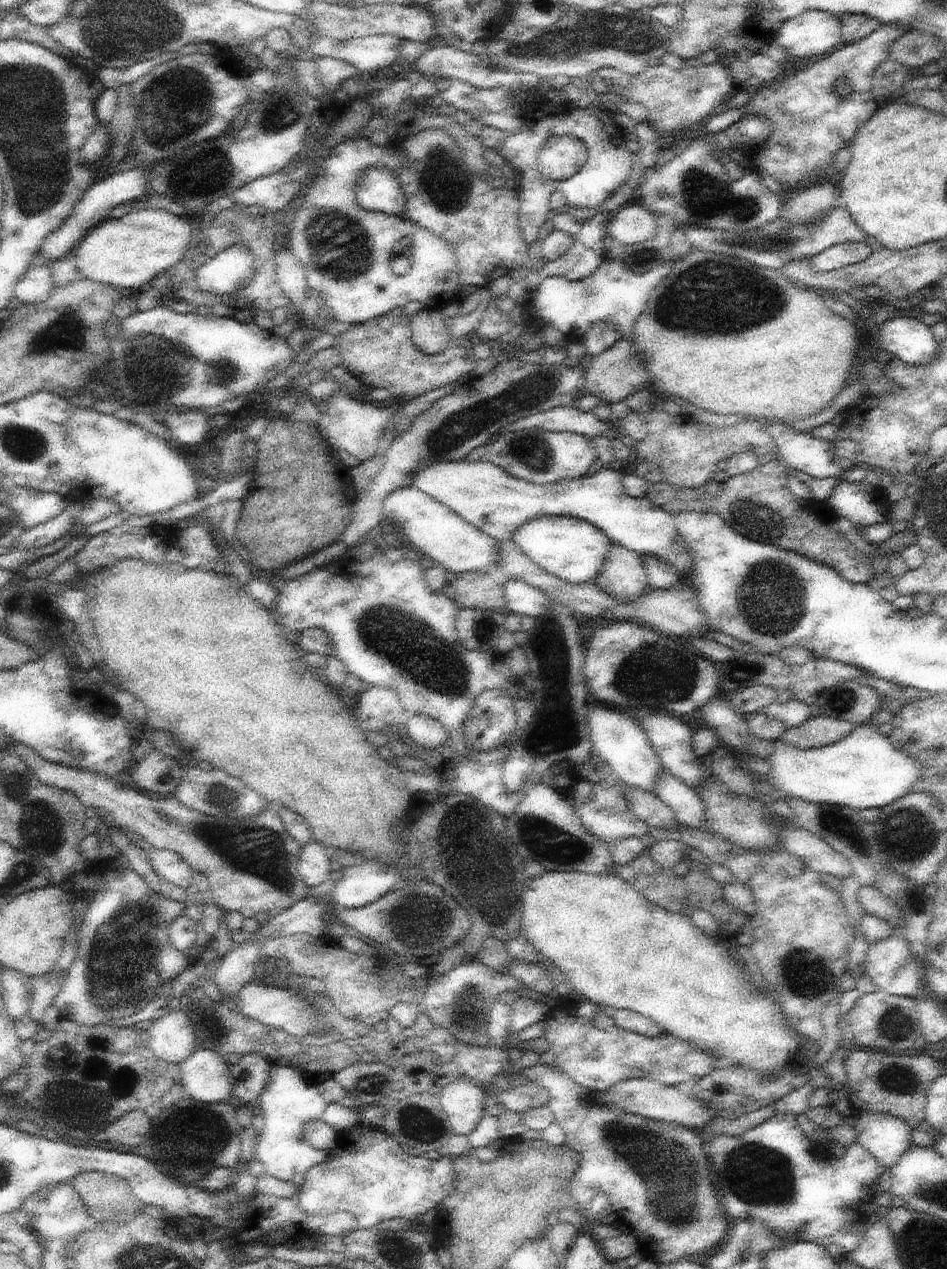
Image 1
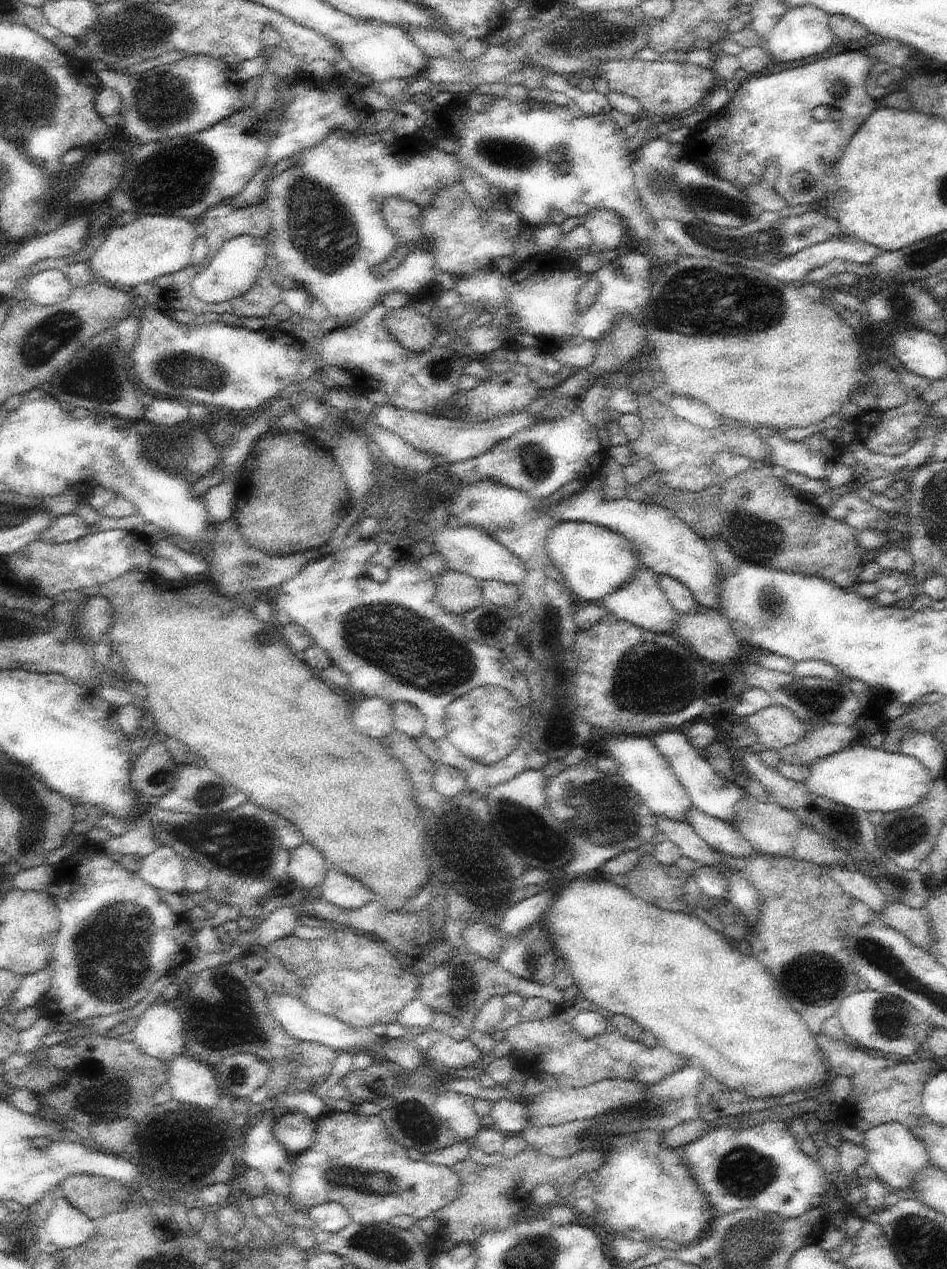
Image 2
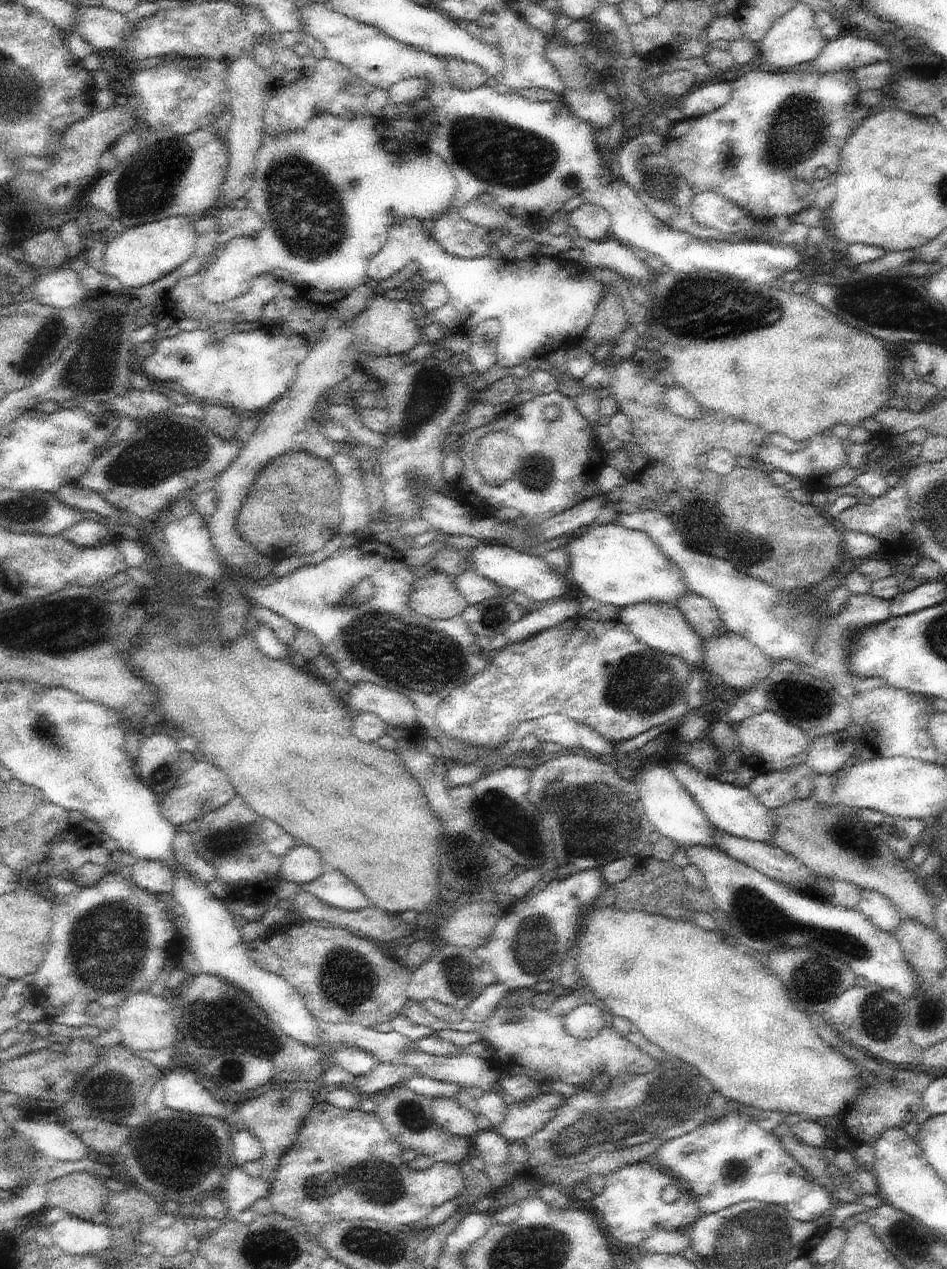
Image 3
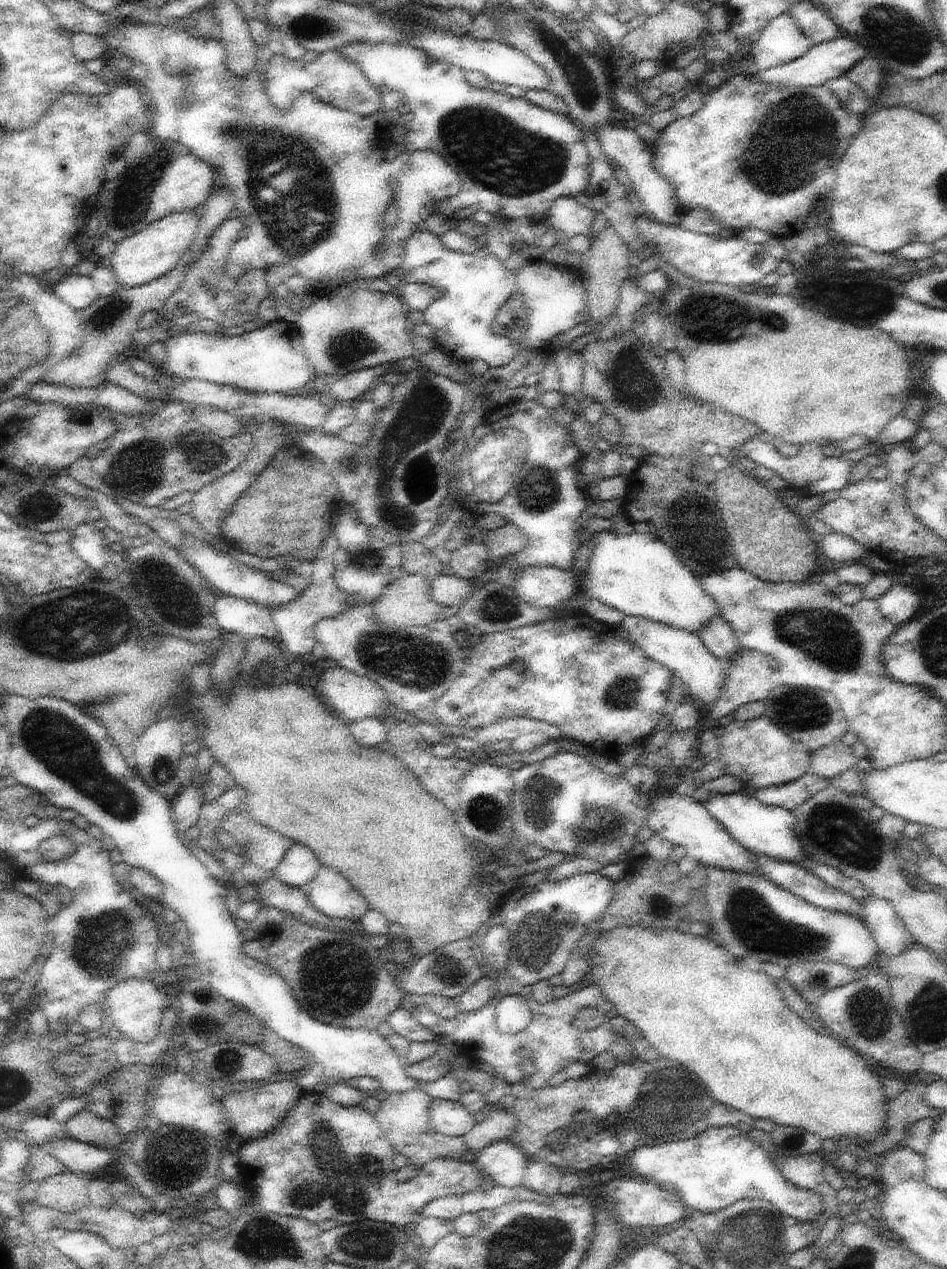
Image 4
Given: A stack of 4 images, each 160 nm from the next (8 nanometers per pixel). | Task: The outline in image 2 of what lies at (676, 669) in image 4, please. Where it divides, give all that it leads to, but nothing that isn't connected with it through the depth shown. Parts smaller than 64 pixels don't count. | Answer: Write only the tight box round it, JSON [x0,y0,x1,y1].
[602,565,679,636]

